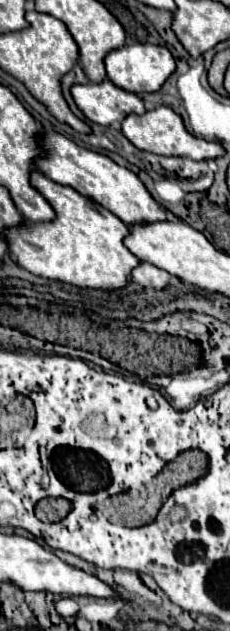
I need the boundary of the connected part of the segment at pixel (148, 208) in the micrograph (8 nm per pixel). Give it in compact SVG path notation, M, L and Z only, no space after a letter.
M44 133L44 147L46 157L38 159L38 169L52 181L60 185L68 185L76 189L80 195L96 201L110 213L114 213L120 221L126 225L138 225L138 223L156 223L166 221L166 211L152 199L152 195L146 191L144 183L138 179L136 173L132 173L126 167L116 165L110 157L100 155L96 151L78 147L74 141L58 135L58 133Z

